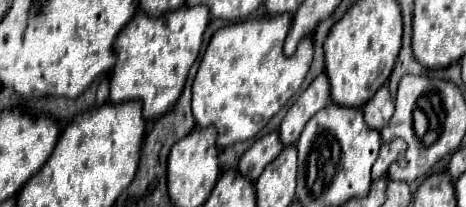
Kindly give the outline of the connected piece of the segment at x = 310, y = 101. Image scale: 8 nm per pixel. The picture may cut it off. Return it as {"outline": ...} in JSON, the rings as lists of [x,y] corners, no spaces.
{"outline":[[[322,73],[308,85],[308,89],[288,109],[288,113],[280,125],[280,141],[284,145],[296,145],[304,125],[320,109],[324,109],[328,105],[328,101],[330,101],[330,83],[328,83],[328,77]]]}

